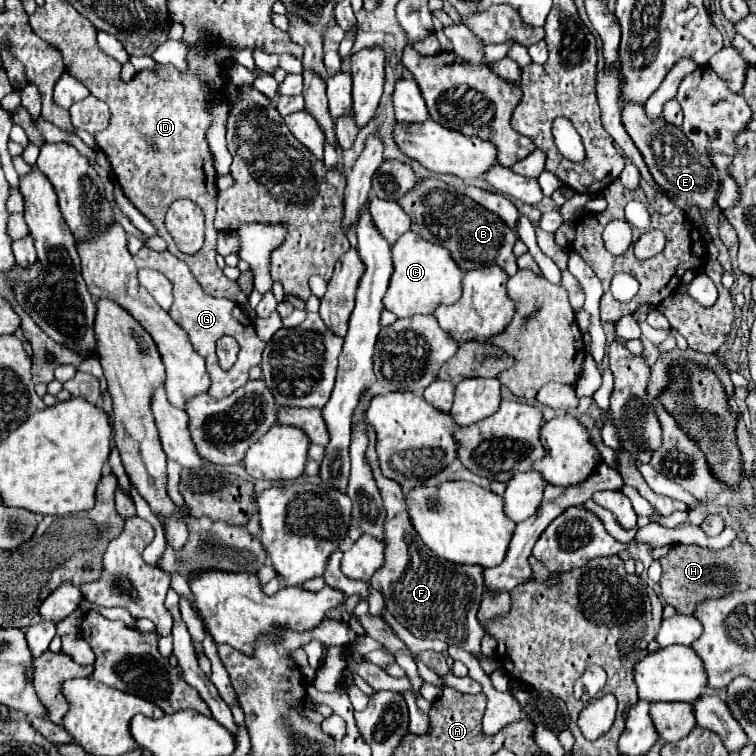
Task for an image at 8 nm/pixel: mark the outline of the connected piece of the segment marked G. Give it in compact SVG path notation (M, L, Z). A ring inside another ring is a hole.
M142 247L134 255L134 259L136 259L138 267L150 267L150 269L162 271L170 279L170 283L174 285L174 303L172 303L168 313L188 333L194 349L206 359L208 375L212 379L208 395L212 395L216 399L222 399L222 397L230 395L234 389L242 387L248 381L248 369L252 365L260 363L260 357L262 357L262 351L264 351L264 345L266 345L262 339L258 339L258 335L254 331L254 323L250 323L248 315L236 303L232 303L228 299L216 299L216 297L210 297L208 293L204 293L202 287L198 285L198 281L194 279L194 275L190 273L188 265L168 251L158 253L158 251L152 251L148 247ZM224 335L232 335L240 345L238 361L234 363L234 367L230 371L220 369L218 357L216 357L216 341Z

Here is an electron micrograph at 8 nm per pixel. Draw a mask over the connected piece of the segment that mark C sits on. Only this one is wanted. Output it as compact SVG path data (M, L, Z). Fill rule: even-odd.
M412 231L398 237L392 247L394 273L384 295L384 307L398 317L412 317L416 313L434 313L438 305L450 305L462 295L464 271L450 257L450 251L438 243L430 243Z

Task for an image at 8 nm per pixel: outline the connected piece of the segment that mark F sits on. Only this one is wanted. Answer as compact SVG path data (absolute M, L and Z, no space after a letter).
M366 423L366 435L370 437L370 445L366 449L366 461L370 461L370 467L374 469L374 481L378 481L378 491L382 495L384 501L384 509L386 509L386 561L384 565L378 569L378 573L372 575L372 585L374 589L378 589L386 601L388 611L414 635L420 639L442 639L448 645L458 645L464 651L472 653L472 655L482 655L480 653L480 641L484 637L484 631L480 627L480 623L476 621L476 613L482 601L482 567L478 565L456 565L450 561L444 561L440 557L436 557L430 549L426 549L424 541L418 537L418 533L414 533L414 525L410 521L408 515L408 505L406 505L406 497L402 493L402 487L396 481L390 481L386 477L382 477L382 471L378 469L378 455L376 455L376 441L374 441L374 429L370 427L370 423Z

